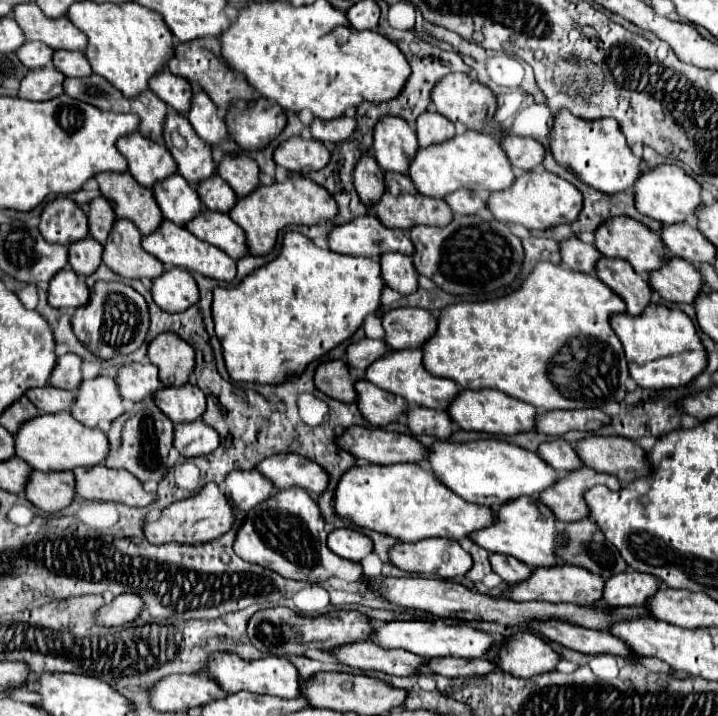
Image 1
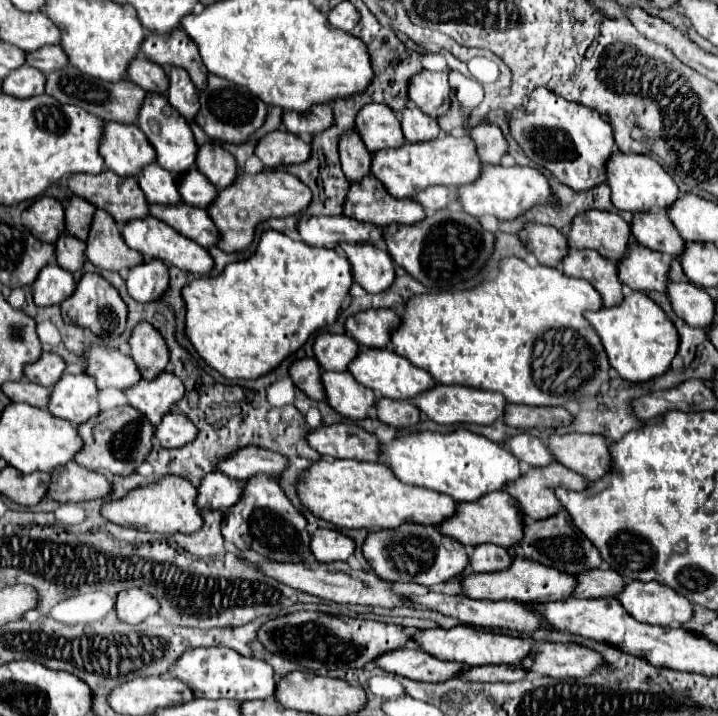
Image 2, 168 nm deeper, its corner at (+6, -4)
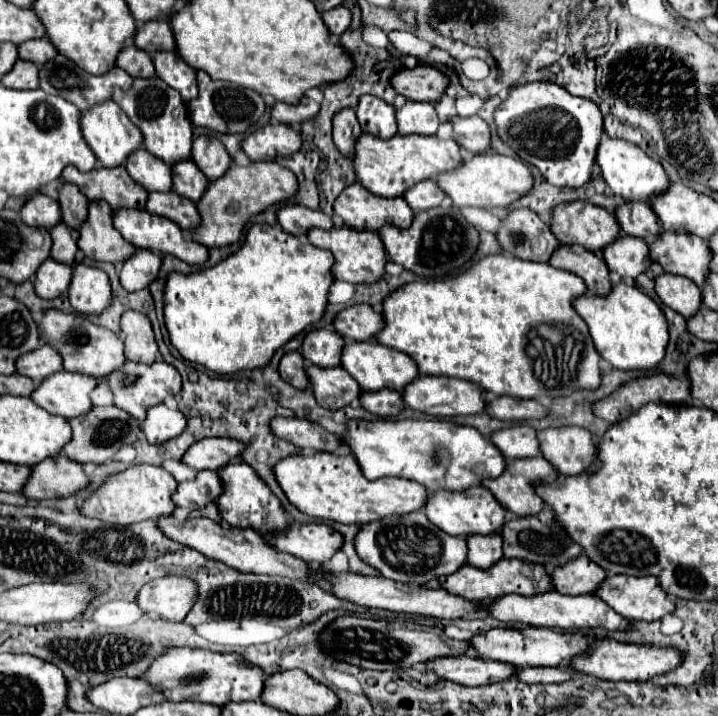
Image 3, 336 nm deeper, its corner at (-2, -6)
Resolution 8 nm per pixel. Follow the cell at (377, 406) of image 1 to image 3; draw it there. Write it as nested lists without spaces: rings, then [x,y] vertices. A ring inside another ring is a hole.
[[[309,364],[305,372],[313,386],[315,400],[323,408],[341,410],[343,406],[357,400],[361,394],[361,388],[357,388],[357,382],[341,366],[319,368],[319,366]]]

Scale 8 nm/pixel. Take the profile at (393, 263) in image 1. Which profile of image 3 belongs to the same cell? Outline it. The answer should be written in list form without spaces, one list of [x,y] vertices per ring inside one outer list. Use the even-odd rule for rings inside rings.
[[[335,224],[329,230],[323,228],[311,228],[305,236],[313,246],[321,246],[333,252],[335,264],[333,264],[333,278],[335,280],[345,280],[351,284],[373,284],[385,274],[385,262],[387,254],[383,248],[383,242],[377,232],[371,230],[355,230],[345,224]]]

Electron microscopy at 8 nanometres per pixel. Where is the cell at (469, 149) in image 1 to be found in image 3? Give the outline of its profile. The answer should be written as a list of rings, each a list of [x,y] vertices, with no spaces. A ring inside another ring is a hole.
[[[361,134],[355,142],[353,160],[351,160],[355,176],[361,182],[361,186],[365,186],[375,196],[385,196],[385,198],[401,196],[405,188],[421,180],[435,178],[439,172],[453,170],[461,162],[463,162],[461,148],[455,140],[451,138],[441,140],[437,136],[421,136],[421,134],[407,134],[407,136],[395,134],[389,140],[381,140],[379,136],[371,136],[371,134]]]

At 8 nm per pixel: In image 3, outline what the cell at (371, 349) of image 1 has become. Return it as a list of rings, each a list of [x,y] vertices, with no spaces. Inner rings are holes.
[[[319,328],[307,332],[303,338],[301,354],[307,362],[321,366],[321,368],[331,368],[341,364],[341,348],[345,346],[343,338],[337,336],[335,330]]]

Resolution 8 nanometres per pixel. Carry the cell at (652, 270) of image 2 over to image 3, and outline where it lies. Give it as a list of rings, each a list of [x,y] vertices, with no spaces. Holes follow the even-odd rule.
[[[625,234],[605,246],[603,260],[607,268],[617,272],[623,280],[635,280],[651,264],[649,246],[641,238]]]

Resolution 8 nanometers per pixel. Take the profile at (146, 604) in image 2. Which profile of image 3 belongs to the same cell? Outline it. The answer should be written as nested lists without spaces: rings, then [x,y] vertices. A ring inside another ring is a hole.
[[[163,576],[145,584],[137,596],[143,612],[157,612],[167,620],[181,622],[199,596],[197,584],[187,576]]]

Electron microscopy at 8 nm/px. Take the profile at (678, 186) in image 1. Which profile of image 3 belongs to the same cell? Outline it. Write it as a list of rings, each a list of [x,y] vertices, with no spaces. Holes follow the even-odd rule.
[[[603,138],[597,148],[595,164],[601,168],[601,176],[607,182],[607,186],[611,186],[613,192],[617,196],[621,196],[623,200],[647,202],[649,196],[653,196],[669,186],[669,178],[667,178],[663,166],[659,162],[655,162],[653,158],[649,158],[637,144],[621,140],[621,138]]]

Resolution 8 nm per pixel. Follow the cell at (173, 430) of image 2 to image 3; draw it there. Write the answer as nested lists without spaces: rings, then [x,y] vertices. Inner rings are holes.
[[[157,404],[147,410],[141,422],[141,432],[149,444],[163,444],[173,436],[179,436],[185,428],[185,416],[179,410],[171,410],[165,404]]]

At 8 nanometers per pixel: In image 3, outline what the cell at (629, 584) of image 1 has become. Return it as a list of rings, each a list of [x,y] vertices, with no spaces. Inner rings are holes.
[[[577,556],[569,560],[563,566],[557,566],[551,574],[551,584],[561,594],[591,594],[595,592],[597,584],[605,580],[605,570],[601,570],[597,564],[589,562],[587,556]]]

